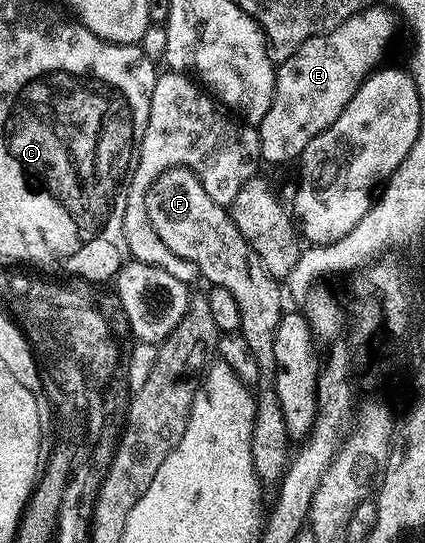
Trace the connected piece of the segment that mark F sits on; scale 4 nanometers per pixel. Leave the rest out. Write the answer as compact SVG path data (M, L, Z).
M185 167L167 171L152 184L148 197L148 216L156 235L162 237L168 249L193 263L201 276L205 280L209 279L207 282L211 286L230 289L234 301L238 301L238 309L242 313L238 334L246 341L246 345L250 345L250 353L254 353L260 370L260 379L254 385L256 421L250 452L252 467L256 470L253 472L261 484L279 484L290 462L290 440L286 433L286 421L282 417L282 405L278 405L274 361L274 333L286 310L281 284L270 273L266 273L258 253L254 253L242 233L238 233L238 225L234 225L229 208L214 201L214 197L210 197L210 193L206 193L201 185L200 178Z

